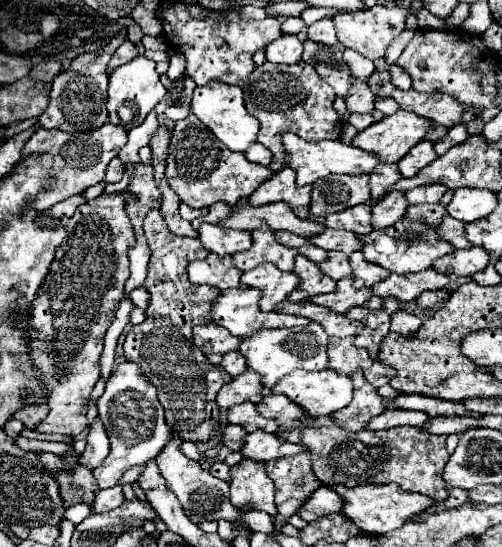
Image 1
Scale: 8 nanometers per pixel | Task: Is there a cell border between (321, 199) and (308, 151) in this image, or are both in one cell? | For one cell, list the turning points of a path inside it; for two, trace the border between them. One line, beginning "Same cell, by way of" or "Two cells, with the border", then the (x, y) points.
Two cells, with the border (311, 185), (314, 182), (317, 182), (319, 179), (334, 174), (343, 174), (350, 176), (363, 176), (364, 174), (369, 175)

